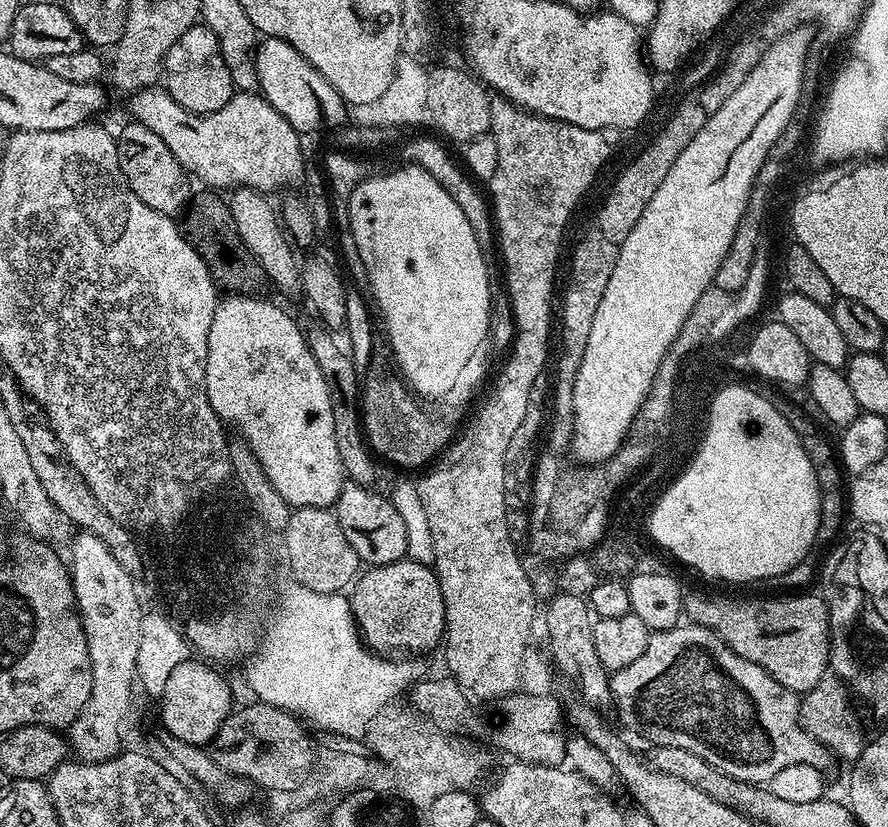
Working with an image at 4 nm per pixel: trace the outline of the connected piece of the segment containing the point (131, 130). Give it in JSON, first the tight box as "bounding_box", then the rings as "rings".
{"bounding_box":[116,122,190,217],"rings":[[[128,122],[128,125],[118,132],[116,145],[118,162],[130,190],[134,190],[134,194],[138,194],[138,198],[142,198],[146,206],[158,210],[163,216],[175,217],[190,199],[190,176],[178,162],[178,158],[170,154],[170,146],[166,146],[166,142],[162,142],[162,138],[154,134],[154,130],[146,130],[146,126],[135,122]]]}

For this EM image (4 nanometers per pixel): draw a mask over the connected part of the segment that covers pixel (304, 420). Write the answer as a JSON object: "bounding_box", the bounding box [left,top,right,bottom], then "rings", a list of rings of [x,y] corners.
{"bounding_box":[206,294,346,508],"rings":[[[232,294],[232,295],[229,295],[229,296],[228,296],[228,297],[227,297],[227,298],[224,298],[224,299],[221,299],[221,300],[220,300],[220,301],[219,301],[219,303],[217,303],[217,305],[216,305],[216,309],[215,309],[215,310],[214,310],[214,322],[210,322],[210,338],[209,338],[209,339],[208,339],[208,349],[207,349],[207,350],[206,350],[206,398],[207,398],[207,399],[208,399],[208,401],[209,401],[209,402],[210,402],[210,406],[211,406],[211,407],[212,407],[212,409],[213,409],[213,410],[214,410],[214,414],[215,414],[215,415],[216,415],[216,417],[218,417],[218,419],[219,419],[219,420],[220,420],[220,423],[221,423],[221,424],[223,424],[223,425],[225,425],[225,426],[227,426],[227,427],[228,427],[228,428],[229,428],[229,429],[232,429],[232,428],[236,428],[236,433],[235,433],[235,435],[236,435],[236,436],[237,436],[237,437],[239,437],[239,439],[241,439],[241,440],[243,440],[243,441],[244,441],[244,443],[246,443],[246,444],[248,444],[248,445],[249,445],[249,446],[250,446],[250,450],[254,450],[254,454],[255,454],[255,455],[256,455],[256,457],[257,457],[257,458],[258,458],[258,462],[262,462],[262,470],[266,470],[266,478],[270,478],[270,482],[274,482],[274,490],[278,490],[278,494],[282,494],[282,498],[286,498],[286,502],[287,502],[287,503],[288,503],[288,504],[290,504],[290,505],[292,505],[292,507],[293,507],[293,508],[332,508],[332,507],[333,507],[333,505],[335,505],[335,502],[336,502],[336,500],[337,500],[337,498],[339,498],[339,496],[340,496],[340,492],[341,492],[341,491],[342,491],[342,489],[343,489],[343,488],[344,488],[344,485],[345,485],[345,483],[346,483],[346,477],[345,477],[345,475],[344,475],[344,467],[343,467],[343,466],[342,466],[342,458],[338,458],[338,445],[336,445],[336,443],[334,443],[334,410],[333,410],[333,409],[332,409],[332,407],[331,407],[331,406],[330,406],[330,390],[326,390],[326,382],[325,382],[325,381],[324,381],[324,378],[323,378],[323,376],[322,376],[322,372],[321,372],[321,371],[320,371],[320,369],[319,369],[319,368],[318,368],[318,362],[316,362],[316,361],[315,361],[315,358],[314,358],[314,354],[312,354],[312,353],[311,353],[311,350],[310,350],[310,349],[309,349],[309,348],[308,348],[308,338],[307,338],[307,335],[305,335],[305,333],[304,333],[304,332],[303,332],[303,331],[302,331],[302,332],[301,332],[301,333],[300,333],[300,328],[299,328],[299,326],[298,326],[298,325],[296,325],[296,324],[295,324],[295,322],[294,322],[294,321],[292,321],[292,320],[291,320],[291,318],[290,318],[290,317],[288,317],[288,316],[287,316],[287,314],[286,314],[286,313],[284,313],[284,312],[283,312],[283,310],[282,310],[282,309],[280,309],[280,308],[279,308],[279,306],[278,306],[278,305],[276,305],[276,304],[271,304],[271,302],[270,302],[270,301],[268,301],[268,300],[264,300],[264,299],[268,299],[268,298],[261,298],[261,297],[260,297],[260,296],[238,296],[238,295],[235,295],[235,294]]]}

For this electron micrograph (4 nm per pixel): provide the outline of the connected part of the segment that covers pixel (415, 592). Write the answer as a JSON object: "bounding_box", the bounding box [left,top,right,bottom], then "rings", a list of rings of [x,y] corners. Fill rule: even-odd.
{"bounding_box":[350,558,444,654],"rings":[[[405,558],[398,562],[369,567],[351,585],[350,601],[353,618],[359,629],[359,634],[367,647],[374,653],[420,654],[423,648],[432,648],[435,644],[437,647],[443,641],[444,599],[440,589],[440,579],[437,578],[435,571],[429,565],[419,564],[418,561]]]}

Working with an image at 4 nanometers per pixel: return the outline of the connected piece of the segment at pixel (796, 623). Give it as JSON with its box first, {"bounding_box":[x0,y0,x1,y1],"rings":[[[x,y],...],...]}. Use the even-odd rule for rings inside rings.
{"bounding_box":[684,593,831,692],"rings":[[[689,593],[684,598],[684,616],[717,632],[726,646],[742,658],[762,666],[791,692],[810,691],[829,671],[831,630],[828,608],[820,594],[780,594],[769,600],[731,600],[728,596],[700,596]]]}

